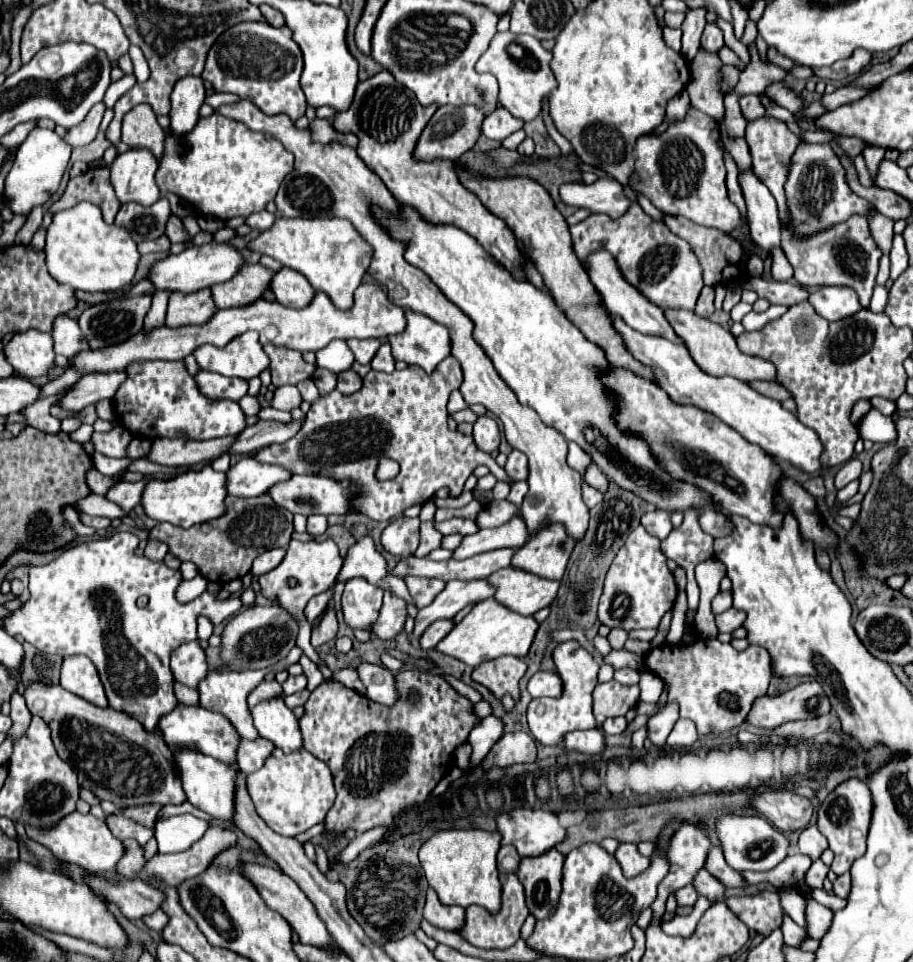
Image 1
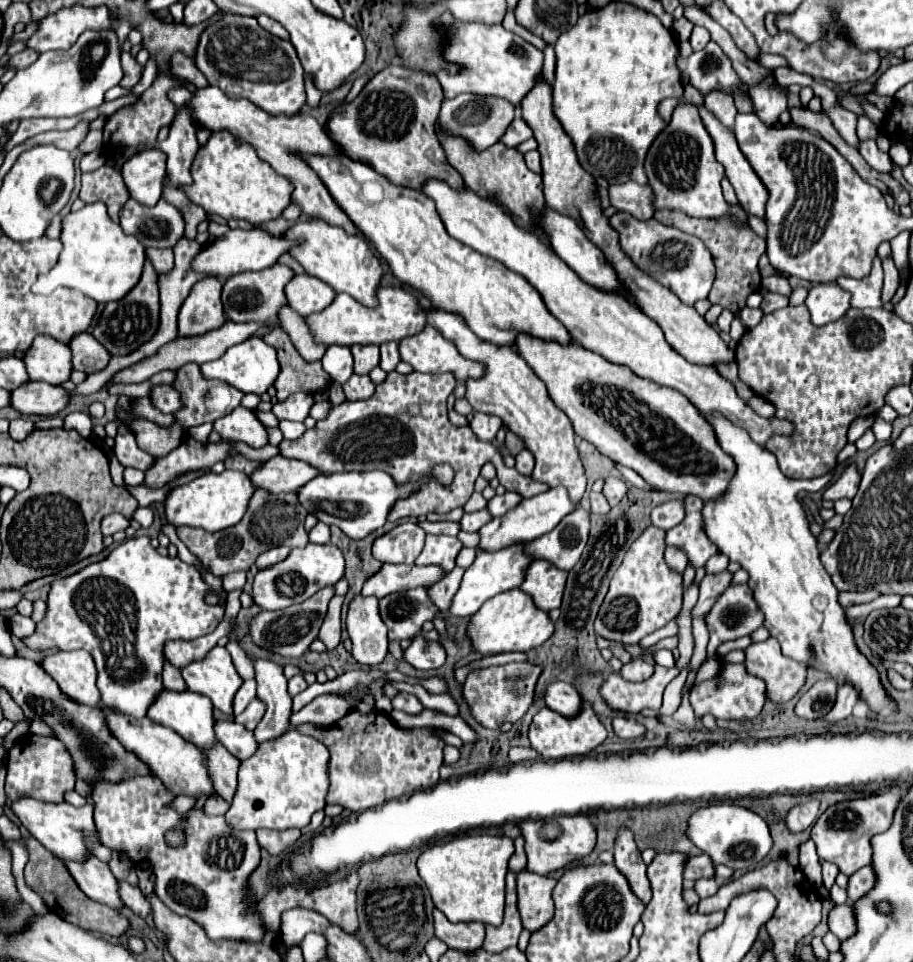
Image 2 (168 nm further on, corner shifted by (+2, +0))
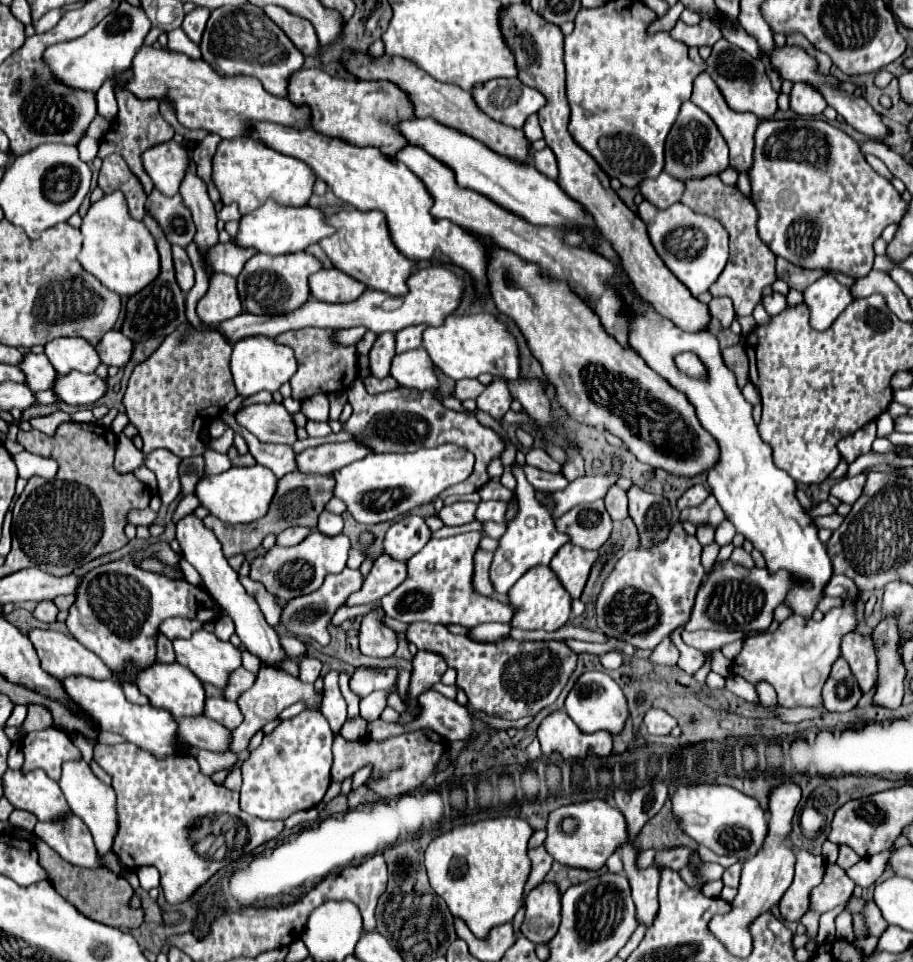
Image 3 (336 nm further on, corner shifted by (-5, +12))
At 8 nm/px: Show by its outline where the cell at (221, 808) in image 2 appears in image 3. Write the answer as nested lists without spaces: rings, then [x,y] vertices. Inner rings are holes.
[[[240,768],[233,769],[228,777],[225,779],[224,784],[230,790],[239,791],[242,785],[242,775]]]

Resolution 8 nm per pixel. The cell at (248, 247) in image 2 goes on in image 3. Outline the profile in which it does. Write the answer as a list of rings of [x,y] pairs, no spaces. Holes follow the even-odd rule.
[[[268,199],[254,213],[240,219],[240,231],[234,241],[244,247],[254,247],[260,253],[284,255],[284,253],[304,251],[308,245],[314,245],[332,233],[334,233],[334,227],[328,225],[328,217],[320,209],[310,207],[310,205],[302,205],[302,207],[280,205]]]

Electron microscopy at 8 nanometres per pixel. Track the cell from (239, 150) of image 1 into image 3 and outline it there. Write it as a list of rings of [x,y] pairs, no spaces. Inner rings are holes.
[[[236,137],[230,141],[224,139],[218,145],[212,167],[212,177],[222,195],[222,203],[236,203],[242,215],[252,213],[264,205],[266,199],[284,201],[286,205],[306,205],[316,183],[314,171],[304,161],[268,149],[262,141],[252,137]]]

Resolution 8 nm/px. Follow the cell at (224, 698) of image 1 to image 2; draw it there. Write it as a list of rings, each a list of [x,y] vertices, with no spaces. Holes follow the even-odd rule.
[[[215,645],[203,661],[181,669],[181,675],[191,691],[209,697],[215,709],[233,717],[233,697],[243,685],[243,679],[225,647]]]

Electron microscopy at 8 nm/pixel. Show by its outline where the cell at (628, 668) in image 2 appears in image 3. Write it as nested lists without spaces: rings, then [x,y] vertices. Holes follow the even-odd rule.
[[[666,637],[666,639],[654,649],[650,661],[652,661],[652,663],[658,663],[658,665],[676,665],[678,657],[680,657],[680,651],[678,651],[676,645],[672,643],[672,639]]]

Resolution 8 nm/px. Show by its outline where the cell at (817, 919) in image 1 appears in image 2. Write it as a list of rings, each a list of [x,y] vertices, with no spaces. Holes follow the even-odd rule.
[[[835,905],[829,911],[829,919],[827,925],[832,933],[835,933],[839,939],[845,939],[849,935],[853,935],[855,929],[855,921],[853,921],[853,913],[851,913],[851,905]]]

